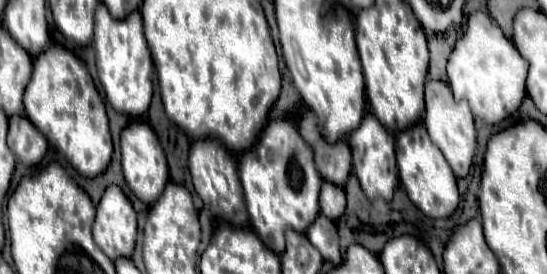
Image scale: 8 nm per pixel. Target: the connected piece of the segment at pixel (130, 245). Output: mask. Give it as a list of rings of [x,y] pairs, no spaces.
[[[120,185],[106,187],[92,229],[96,245],[110,257],[130,257],[136,245],[136,211]]]

